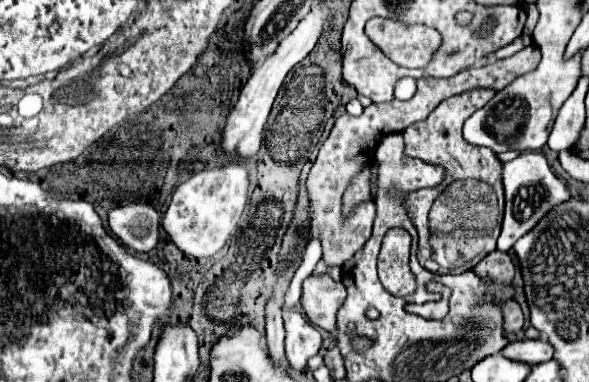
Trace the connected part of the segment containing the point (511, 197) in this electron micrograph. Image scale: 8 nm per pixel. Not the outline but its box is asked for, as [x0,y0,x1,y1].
[497,152,569,252]

